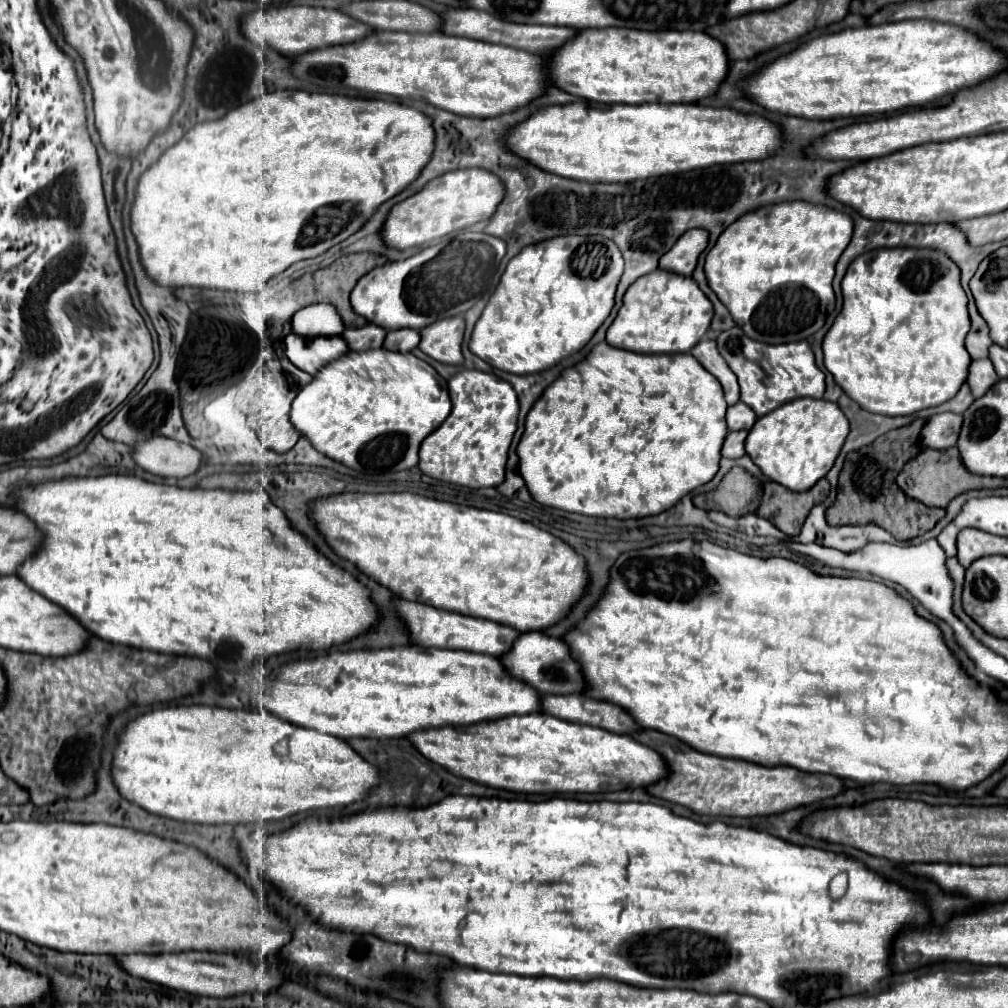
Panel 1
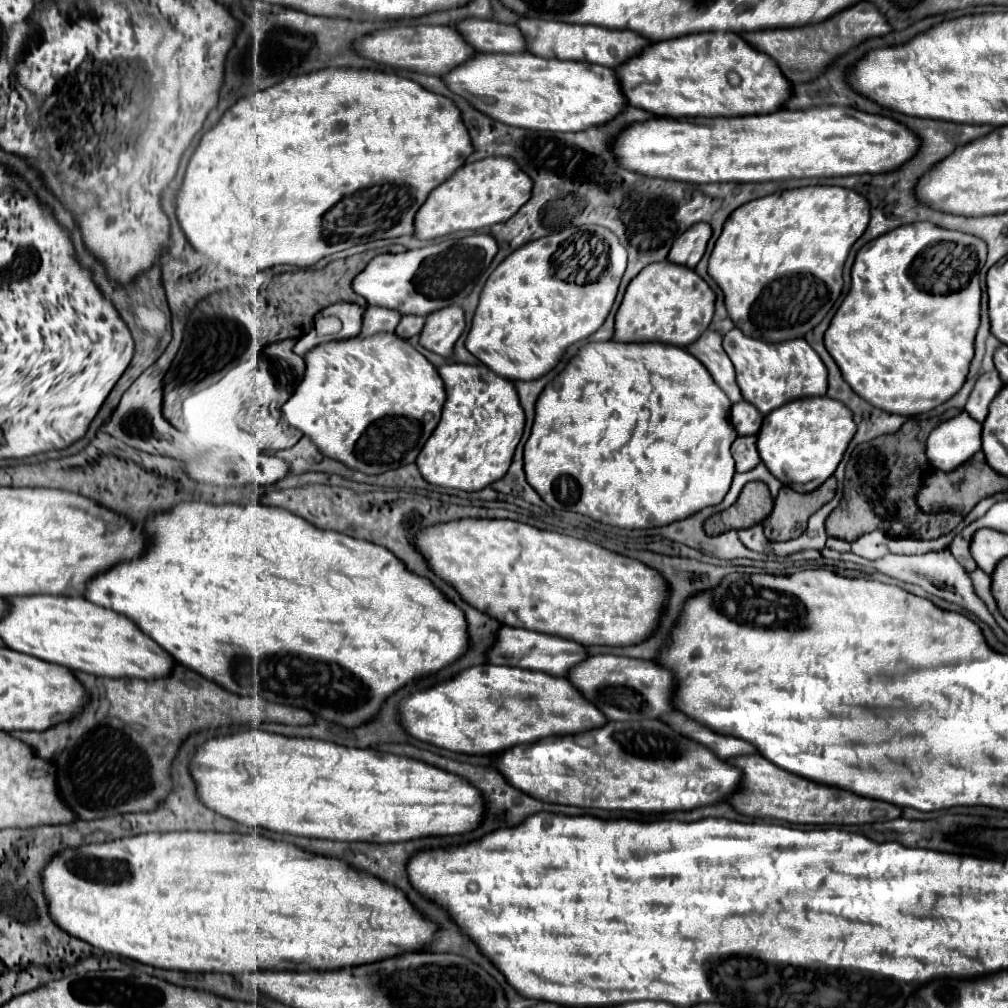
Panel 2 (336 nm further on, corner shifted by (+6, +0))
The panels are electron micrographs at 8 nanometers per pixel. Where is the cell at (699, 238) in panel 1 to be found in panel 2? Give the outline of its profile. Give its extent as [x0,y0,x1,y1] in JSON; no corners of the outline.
[668,223,712,267]

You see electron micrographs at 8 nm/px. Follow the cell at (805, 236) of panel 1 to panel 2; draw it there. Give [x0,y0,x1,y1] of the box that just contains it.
[708,185,870,341]

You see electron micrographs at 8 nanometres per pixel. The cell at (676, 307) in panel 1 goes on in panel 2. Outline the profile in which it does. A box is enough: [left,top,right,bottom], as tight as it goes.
[614,261,716,347]

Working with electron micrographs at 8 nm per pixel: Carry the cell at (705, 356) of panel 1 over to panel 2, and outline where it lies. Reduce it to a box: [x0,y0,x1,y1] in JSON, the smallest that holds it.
[686,329,742,403]

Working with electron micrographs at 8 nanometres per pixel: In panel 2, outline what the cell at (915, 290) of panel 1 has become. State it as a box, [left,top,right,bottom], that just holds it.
[824,223,986,415]

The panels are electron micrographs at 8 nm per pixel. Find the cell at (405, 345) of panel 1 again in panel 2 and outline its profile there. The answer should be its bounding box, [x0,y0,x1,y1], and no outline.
[396,315,424,339]

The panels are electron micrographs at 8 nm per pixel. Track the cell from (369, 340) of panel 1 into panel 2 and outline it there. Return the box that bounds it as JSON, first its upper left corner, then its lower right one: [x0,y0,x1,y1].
[360,307,400,337]

